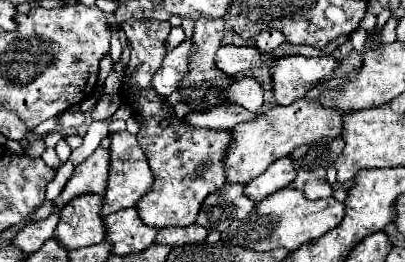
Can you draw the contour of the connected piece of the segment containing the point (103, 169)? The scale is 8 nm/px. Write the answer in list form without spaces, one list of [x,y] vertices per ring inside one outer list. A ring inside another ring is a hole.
[[[98,147],[84,163],[80,163],[74,169],[74,175],[66,183],[60,197],[54,201],[56,207],[64,207],[68,201],[72,201],[78,195],[84,193],[98,193],[104,195],[110,175],[110,149]]]

